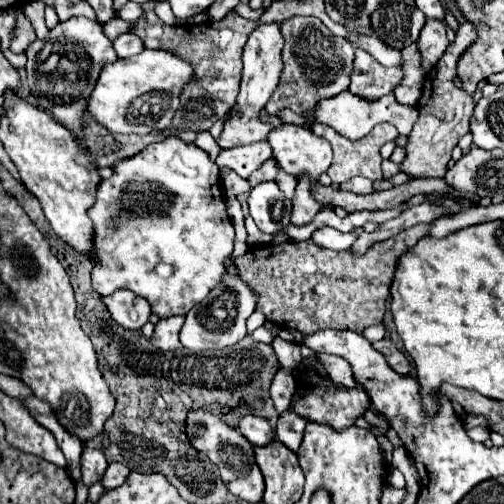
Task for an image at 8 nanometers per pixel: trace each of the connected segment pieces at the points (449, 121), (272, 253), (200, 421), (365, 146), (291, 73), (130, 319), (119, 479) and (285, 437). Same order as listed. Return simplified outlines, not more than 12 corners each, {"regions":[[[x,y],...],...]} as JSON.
{"regions":[[[463,22],[425,74],[419,120],[399,166],[409,178],[443,178],[469,132],[475,102],[453,84],[475,40]],[[429,224],[335,252],[313,240],[233,258],[257,310],[309,336],[385,316]],[[205,408],[187,412],[185,432],[221,470],[231,494],[261,502],[253,446]],[[391,124],[351,141],[327,136],[333,182],[381,180],[379,148],[397,138]],[[313,16],[281,22],[283,72],[263,110],[311,116],[349,88],[355,48]],[[131,290],[101,298],[111,318],[139,330],[151,308]],[[109,464],[101,478],[105,490],[125,482],[129,470],[123,464]],[[285,412],[277,422],[277,438],[297,452],[305,420]]]}

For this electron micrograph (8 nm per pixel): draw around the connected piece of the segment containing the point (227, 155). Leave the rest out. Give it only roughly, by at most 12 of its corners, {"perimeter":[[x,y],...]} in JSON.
{"perimeter":[[267,142],[221,150],[217,166],[247,178],[271,158]]}

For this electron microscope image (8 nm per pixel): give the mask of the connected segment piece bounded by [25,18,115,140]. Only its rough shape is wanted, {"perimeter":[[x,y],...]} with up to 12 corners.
{"perimeter":[[95,20],[59,22],[27,52],[33,98],[75,140],[113,42]]}

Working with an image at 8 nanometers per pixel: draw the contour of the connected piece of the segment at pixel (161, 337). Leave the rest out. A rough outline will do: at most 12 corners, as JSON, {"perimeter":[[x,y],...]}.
{"perimeter":[[183,316],[163,318],[149,338],[159,350],[179,350]]}

